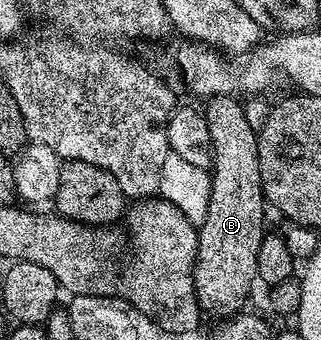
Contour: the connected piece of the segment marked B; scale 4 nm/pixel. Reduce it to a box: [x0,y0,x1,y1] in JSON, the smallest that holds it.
[195,95,265,318]

